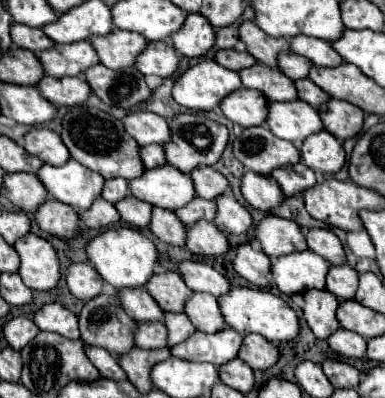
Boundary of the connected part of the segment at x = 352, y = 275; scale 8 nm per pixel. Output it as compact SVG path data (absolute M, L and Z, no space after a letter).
M348 264L332 266L326 274L326 290L340 300L352 300L358 288L358 272Z

